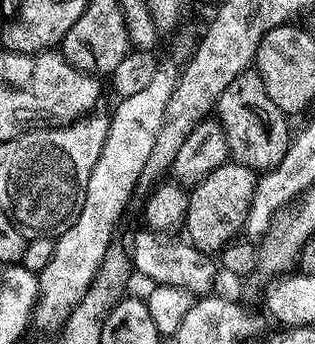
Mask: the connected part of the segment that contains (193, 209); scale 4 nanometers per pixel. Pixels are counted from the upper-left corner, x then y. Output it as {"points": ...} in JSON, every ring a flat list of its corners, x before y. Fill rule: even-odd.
{"points":[[230,162,219,166,219,170,211,170,207,178,192,185,183,225,188,243,201,252,220,253,238,235,236,232,242,231,245,220,249,217,249,207,257,189,258,179,258,173,252,168]]}

